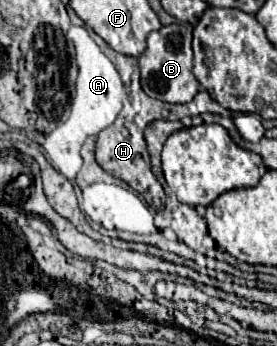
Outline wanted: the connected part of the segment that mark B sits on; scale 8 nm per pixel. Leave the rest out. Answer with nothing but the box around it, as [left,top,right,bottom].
[140,25,200,103]

